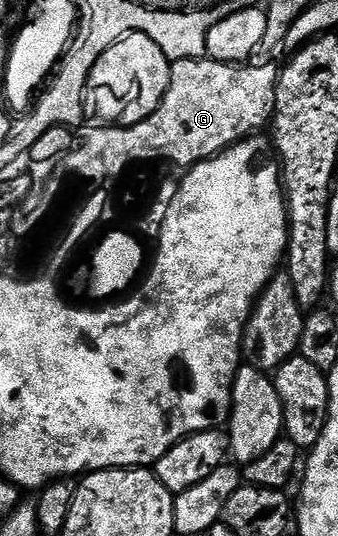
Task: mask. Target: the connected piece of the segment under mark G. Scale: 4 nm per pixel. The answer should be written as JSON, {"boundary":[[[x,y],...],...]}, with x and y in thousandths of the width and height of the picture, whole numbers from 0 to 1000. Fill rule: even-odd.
{"boundary":[[[612,106],[518,112],[506,119],[500,164],[491,166],[464,207],[391,237],[260,237],[251,252],[237,252],[231,265],[201,282],[213,293],[213,312],[225,312],[237,326],[272,326],[272,334],[296,334],[296,326],[331,326],[331,319],[355,319],[367,304],[388,308],[391,297],[456,299],[462,289],[509,289],[509,297],[533,297],[533,304],[565,313],[604,297],[675,280],[713,259],[778,246],[769,243],[796,235],[817,203],[822,125],[805,118],[781,118],[772,125],[740,123],[648,118]]]}

